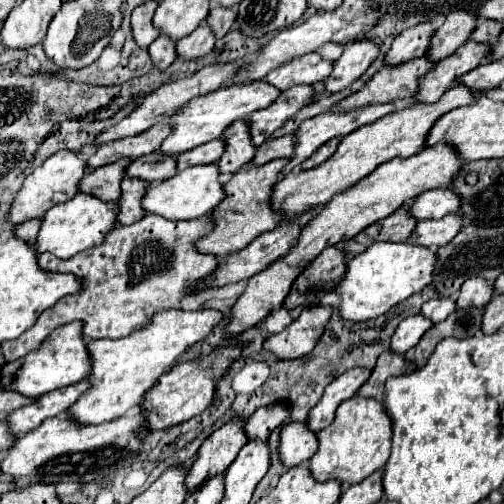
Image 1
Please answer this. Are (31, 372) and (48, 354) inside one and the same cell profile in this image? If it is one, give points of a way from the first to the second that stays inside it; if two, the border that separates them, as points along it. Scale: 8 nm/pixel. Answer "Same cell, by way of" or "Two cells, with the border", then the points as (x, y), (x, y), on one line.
Same cell, by way of (37, 361)

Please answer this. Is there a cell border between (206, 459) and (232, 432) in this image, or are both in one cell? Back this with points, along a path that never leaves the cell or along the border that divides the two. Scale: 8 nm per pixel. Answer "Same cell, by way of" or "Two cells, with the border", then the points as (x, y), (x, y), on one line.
Same cell, by way of (211, 450)

